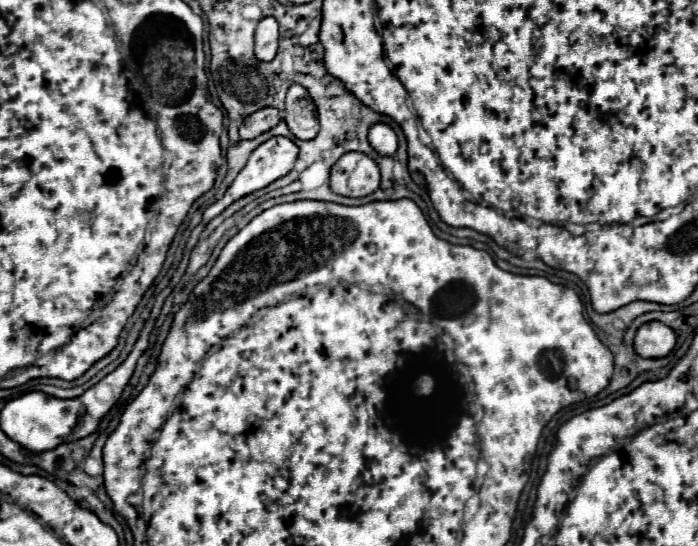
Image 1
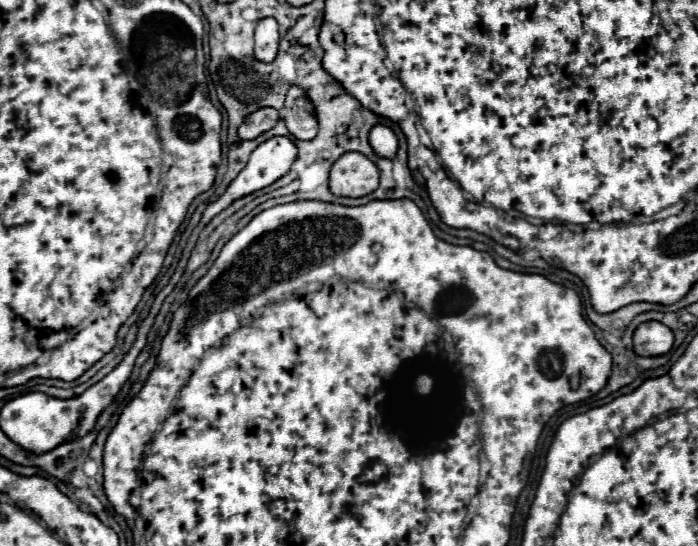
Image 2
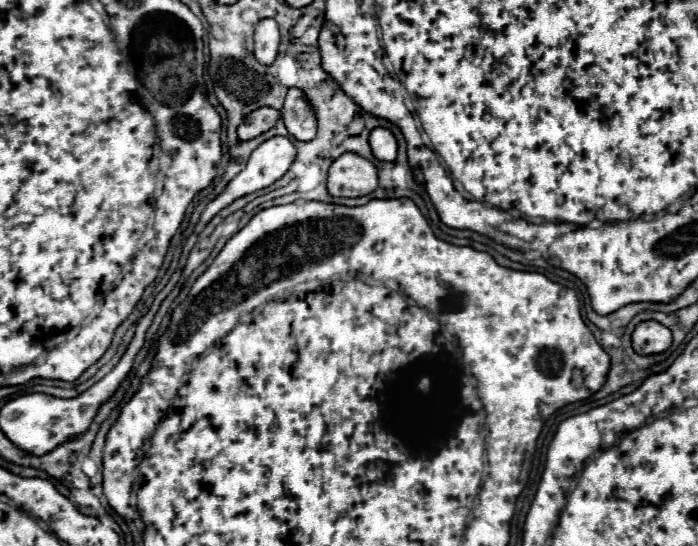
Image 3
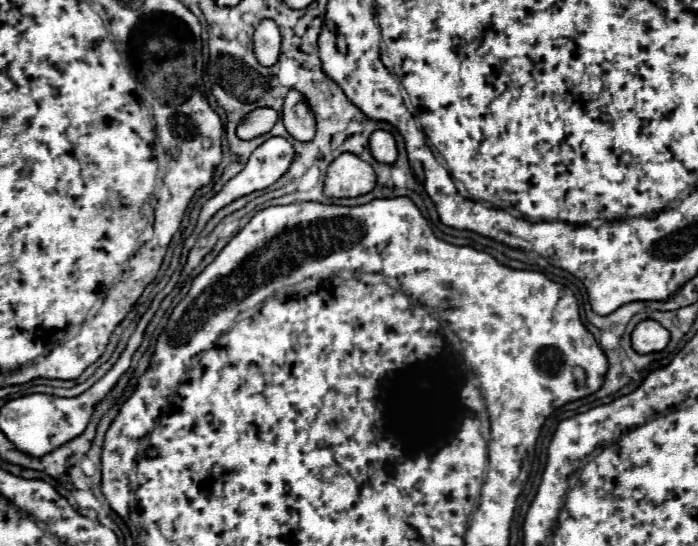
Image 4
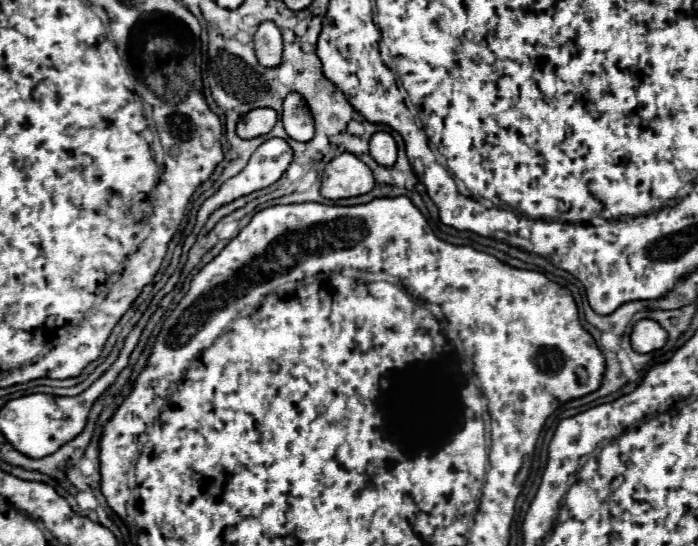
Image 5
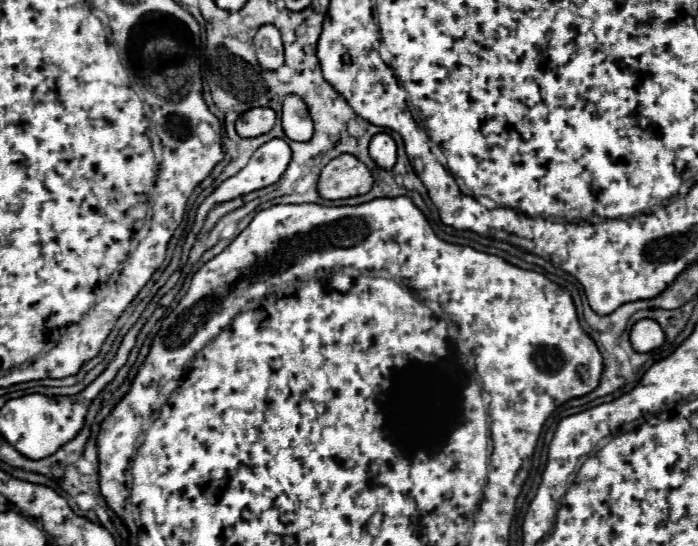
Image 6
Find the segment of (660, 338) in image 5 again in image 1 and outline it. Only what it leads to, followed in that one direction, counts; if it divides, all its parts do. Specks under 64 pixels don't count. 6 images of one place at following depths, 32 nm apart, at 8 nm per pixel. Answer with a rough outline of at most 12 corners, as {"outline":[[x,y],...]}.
{"outline":[[660,322],[642,324],[634,352],[662,358],[676,344],[672,328]]}

